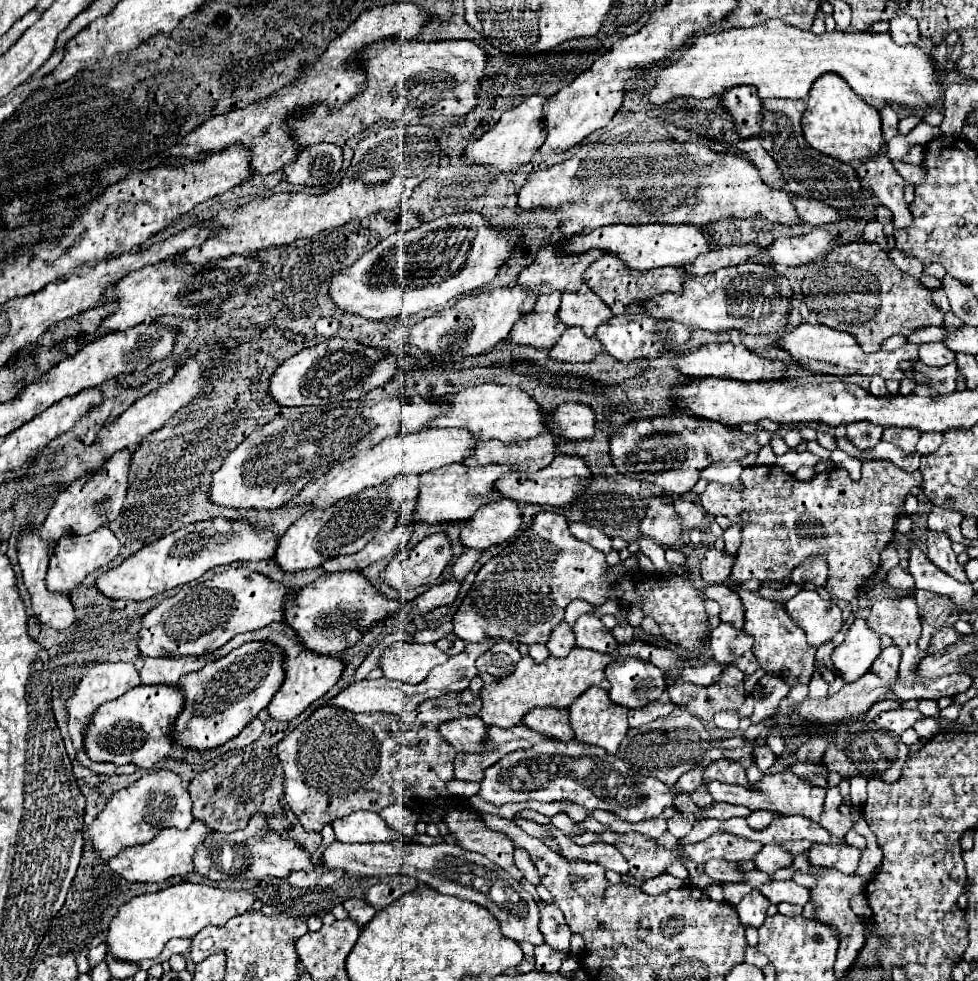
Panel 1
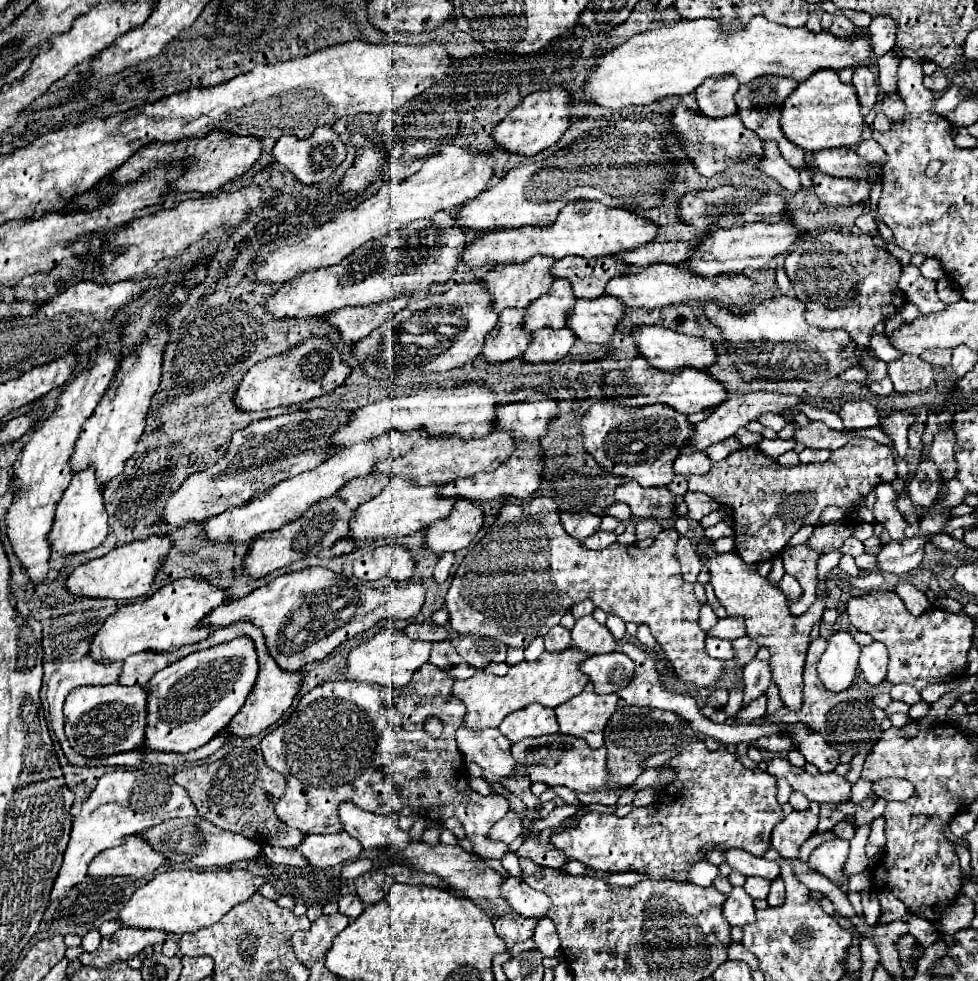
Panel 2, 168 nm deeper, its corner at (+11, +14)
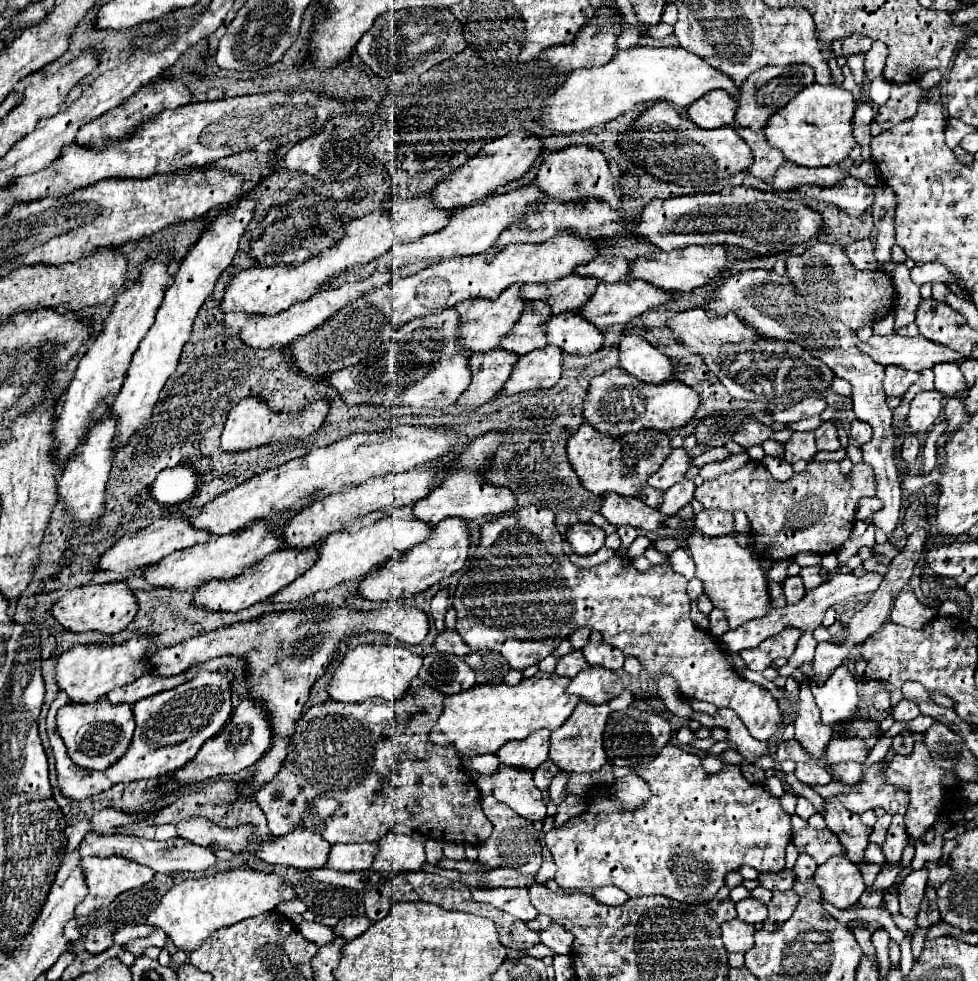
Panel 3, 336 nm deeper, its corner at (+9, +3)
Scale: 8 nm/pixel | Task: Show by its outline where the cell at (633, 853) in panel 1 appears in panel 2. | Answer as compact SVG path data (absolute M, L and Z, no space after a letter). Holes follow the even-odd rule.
M680 737L680 739L676 741L676 745L674 745L674 751L676 751L676 755L674 755L664 767L674 769L676 775L674 775L674 779L672 779L670 785L666 785L662 791L658 791L656 801L654 801L652 805L648 805L648 807L634 807L626 817L616 817L614 813L598 813L598 811L584 813L584 815L578 819L578 823L576 823L574 827L568 827L568 829L564 829L564 831L560 831L560 833L552 831L550 841L552 841L552 845L554 845L558 851L562 851L562 853L566 855L566 861L580 861L580 863L584 863L588 869L594 869L594 871L612 871L612 873L616 873L616 871L636 871L636 873L646 873L646 875L650 875L652 879L672 879L670 875L680 873L680 871L686 871L686 863L702 861L704 855L706 855L708 851L714 851L714 849L718 849L718 851L744 849L744 851L748 851L748 853L752 853L752 855L756 855L756 857L764 857L764 853L770 849L770 835L772 835L774 825L780 823L780 821L784 819L784 815L782 815L782 805L776 801L776 777L772 777L770 773L766 773L766 771L762 771L762 769L758 769L758 767L756 767L756 769L744 767L726 747L720 747L718 751L708 751L706 745L704 745L704 741L702 741L702 739L696 739L696 737Z

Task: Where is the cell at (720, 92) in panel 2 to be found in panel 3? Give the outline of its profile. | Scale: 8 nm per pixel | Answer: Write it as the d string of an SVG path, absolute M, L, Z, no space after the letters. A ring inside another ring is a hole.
M714 90L714 92L708 92L706 96L702 96L702 100L696 100L694 104L690 104L688 118L706 130L722 128L722 126L732 124L736 108L738 108L738 104L732 94Z

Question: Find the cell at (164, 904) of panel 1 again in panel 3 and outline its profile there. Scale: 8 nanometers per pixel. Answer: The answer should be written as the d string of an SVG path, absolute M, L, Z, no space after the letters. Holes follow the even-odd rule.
M256 870L218 872L214 876L190 878L178 886L172 886L162 896L158 906L148 914L146 924L164 930L168 940L176 948L184 952L194 952L194 948L200 948L202 942L210 936L210 932L258 916L266 910L274 910L280 902L292 898L294 898L292 886L282 882L282 878L276 874Z

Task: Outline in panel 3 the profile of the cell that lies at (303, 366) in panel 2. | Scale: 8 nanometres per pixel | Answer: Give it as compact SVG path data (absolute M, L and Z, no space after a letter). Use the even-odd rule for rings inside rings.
M248 396L246 400L240 400L228 412L228 420L226 420L226 426L222 432L222 450L232 452L232 450L254 448L254 446L260 446L266 442L284 442L288 438L306 438L320 428L328 410L330 410L328 396L308 402L298 412L270 412L270 406L266 400L262 400L262 396Z

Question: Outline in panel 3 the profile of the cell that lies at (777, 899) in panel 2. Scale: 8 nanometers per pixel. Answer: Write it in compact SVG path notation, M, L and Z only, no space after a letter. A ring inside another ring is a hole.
M774 892L772 900L768 902L770 912L768 912L768 918L764 920L764 928L776 930L792 916L796 904L798 904L798 896L794 896L794 892Z

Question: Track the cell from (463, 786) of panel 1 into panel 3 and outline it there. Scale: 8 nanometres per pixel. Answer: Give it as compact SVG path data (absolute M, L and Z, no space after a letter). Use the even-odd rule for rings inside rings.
M492 796L482 798L482 810L488 816L488 820L494 824L494 832L484 844L480 844L478 858L482 862L486 862L490 868L512 866L512 868L520 870L522 874L536 874L542 864L542 846L538 844L536 830L534 830L532 822L522 820L522 816L518 816L512 808L506 808L498 800L494 800Z

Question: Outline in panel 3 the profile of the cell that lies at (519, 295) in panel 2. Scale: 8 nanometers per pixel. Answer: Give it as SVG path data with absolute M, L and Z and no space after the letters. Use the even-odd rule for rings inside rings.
M514 284L514 288L506 288L506 292L502 292L502 296L494 300L466 300L456 306L460 320L462 320L460 342L470 350L470 354L488 352L496 348L502 336L506 336L506 332L510 332L510 328L518 324L518 316L522 316L522 310L530 304L530 300L520 296L520 288L522 284Z

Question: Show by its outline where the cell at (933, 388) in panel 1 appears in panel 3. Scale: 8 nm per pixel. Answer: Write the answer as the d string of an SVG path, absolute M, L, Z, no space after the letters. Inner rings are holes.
M890 366L886 368L884 392L886 396L904 396L906 390L920 378L920 372L906 372L904 368Z

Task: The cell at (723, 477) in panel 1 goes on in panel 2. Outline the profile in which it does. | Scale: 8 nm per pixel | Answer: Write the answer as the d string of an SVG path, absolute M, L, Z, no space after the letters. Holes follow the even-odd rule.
M696 453L696 457L678 457L674 461L674 473L684 475L686 479L690 475L704 475L708 473L712 461L706 457L706 453Z

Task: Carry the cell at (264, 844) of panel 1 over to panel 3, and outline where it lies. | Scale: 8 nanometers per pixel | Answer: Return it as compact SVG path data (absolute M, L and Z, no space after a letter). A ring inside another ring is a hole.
M86 834L80 846L80 856L112 856L112 854L120 854L126 856L138 864L144 864L148 868L152 868L154 872L180 872L180 870L188 870L188 872L206 872L212 866L216 866L218 858L214 854L214 850L210 846L200 846L200 844L192 844L186 838L168 838L164 842L158 840L146 840L146 838L136 838L136 836L98 836L98 834Z

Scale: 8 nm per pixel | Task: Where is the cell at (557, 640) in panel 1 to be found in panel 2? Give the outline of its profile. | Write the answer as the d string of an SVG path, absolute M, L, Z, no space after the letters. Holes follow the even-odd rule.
M556 625L544 637L544 643L546 643L546 651L550 651L550 653L562 653L562 651L566 651L566 649L572 647L572 637L570 637L568 629Z

